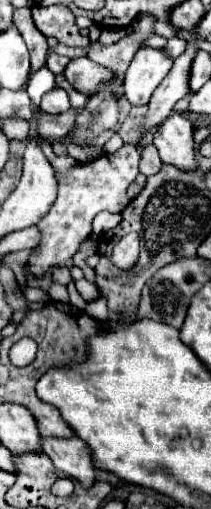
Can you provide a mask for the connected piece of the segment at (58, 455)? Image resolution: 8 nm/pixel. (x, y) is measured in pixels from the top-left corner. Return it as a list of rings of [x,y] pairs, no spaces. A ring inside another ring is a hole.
[[[42,436],[40,440],[42,440],[42,452],[50,456],[54,468],[80,480],[86,488],[94,484],[96,474],[90,462],[90,452],[78,436],[72,436],[72,438]]]

